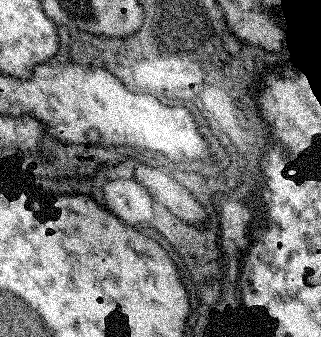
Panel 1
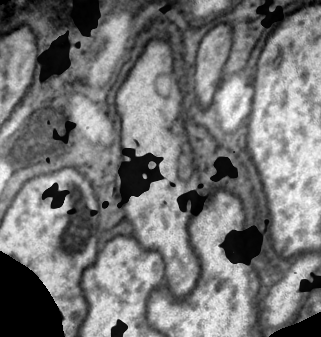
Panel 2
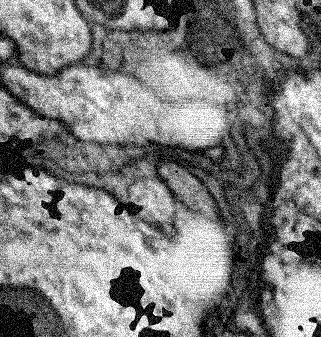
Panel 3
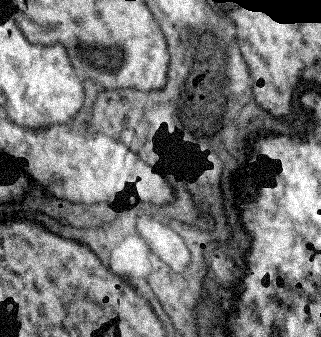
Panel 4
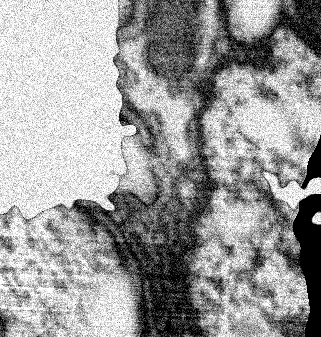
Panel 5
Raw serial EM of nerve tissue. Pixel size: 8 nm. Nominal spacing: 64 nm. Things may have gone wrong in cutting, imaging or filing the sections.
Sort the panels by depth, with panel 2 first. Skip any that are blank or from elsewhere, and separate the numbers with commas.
2, 1, 3, 4, 5

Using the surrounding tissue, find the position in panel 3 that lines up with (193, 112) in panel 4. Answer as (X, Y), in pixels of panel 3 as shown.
(196, 43)

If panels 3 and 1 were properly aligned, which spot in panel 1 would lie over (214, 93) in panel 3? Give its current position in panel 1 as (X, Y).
(177, 84)

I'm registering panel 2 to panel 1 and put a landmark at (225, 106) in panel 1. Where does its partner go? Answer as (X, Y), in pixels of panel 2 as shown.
(103, 66)

